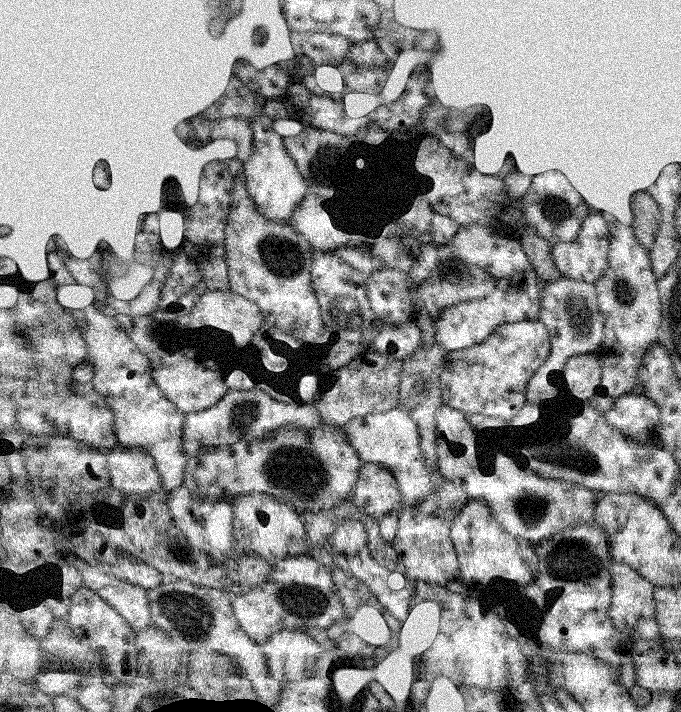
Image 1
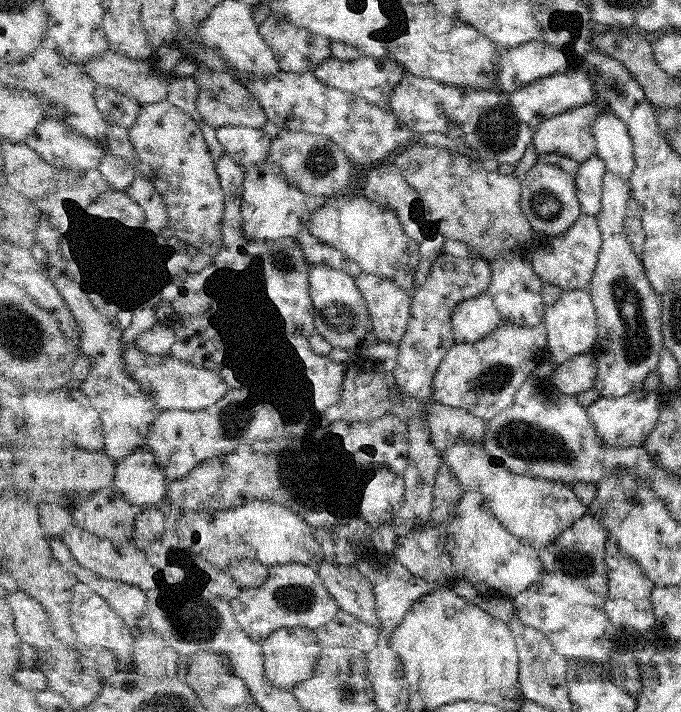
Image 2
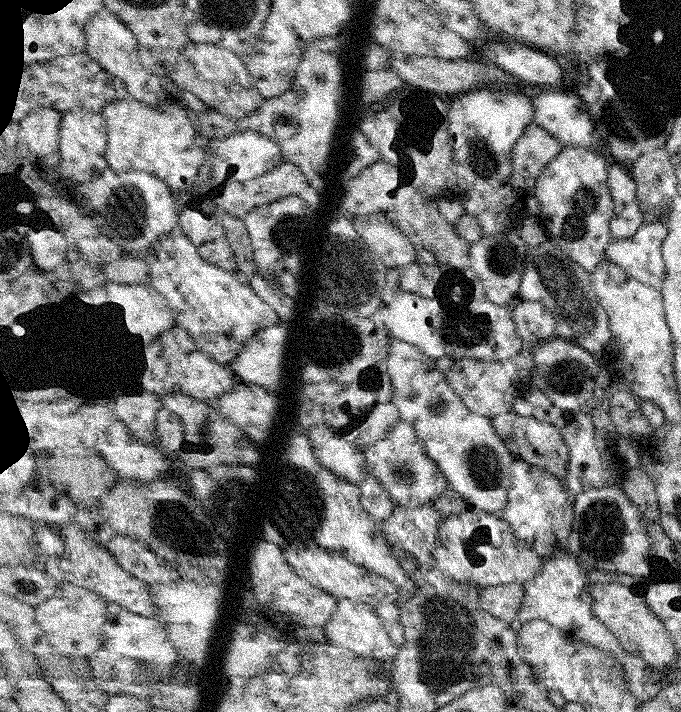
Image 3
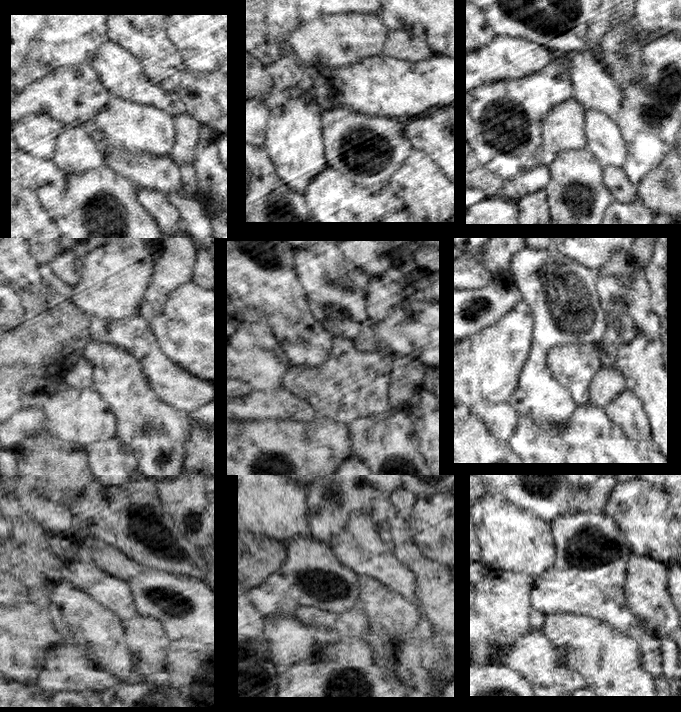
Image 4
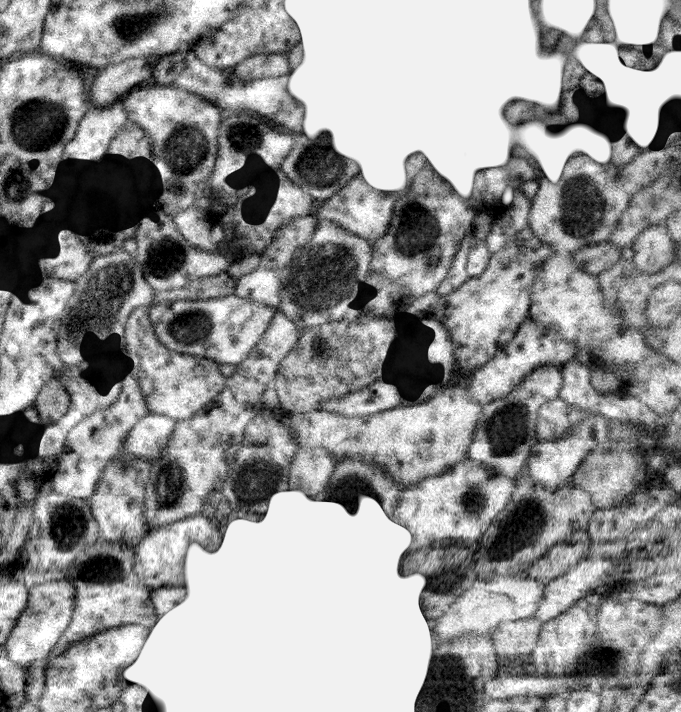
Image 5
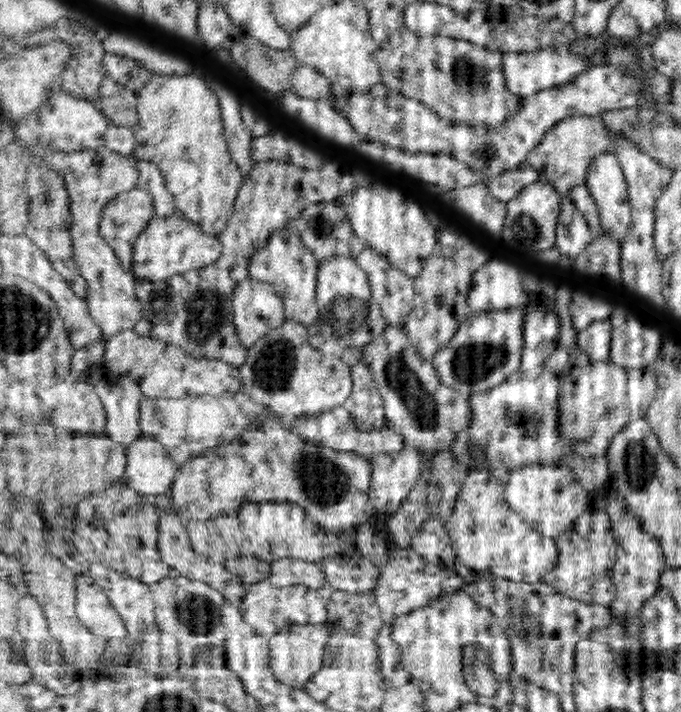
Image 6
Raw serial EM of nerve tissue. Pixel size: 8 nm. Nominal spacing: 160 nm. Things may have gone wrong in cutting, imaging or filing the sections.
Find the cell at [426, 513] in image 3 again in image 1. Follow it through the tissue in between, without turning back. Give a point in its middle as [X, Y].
[426, 543]

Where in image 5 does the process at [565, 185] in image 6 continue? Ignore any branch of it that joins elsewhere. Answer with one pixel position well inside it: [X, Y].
[130, 148]

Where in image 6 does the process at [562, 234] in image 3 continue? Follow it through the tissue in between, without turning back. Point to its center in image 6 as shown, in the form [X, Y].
[533, 222]

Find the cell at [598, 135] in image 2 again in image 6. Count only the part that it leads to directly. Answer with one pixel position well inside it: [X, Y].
[608, 184]

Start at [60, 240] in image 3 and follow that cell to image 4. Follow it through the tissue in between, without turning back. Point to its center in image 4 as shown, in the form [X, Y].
[11, 254]

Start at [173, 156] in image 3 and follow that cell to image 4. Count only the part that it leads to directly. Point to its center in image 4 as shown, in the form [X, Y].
[143, 129]

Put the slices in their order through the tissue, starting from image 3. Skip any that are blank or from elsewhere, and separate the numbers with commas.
3, 5, 4, 1, 2, 6

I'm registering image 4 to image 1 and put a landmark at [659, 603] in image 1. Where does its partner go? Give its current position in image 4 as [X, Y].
[675, 586]

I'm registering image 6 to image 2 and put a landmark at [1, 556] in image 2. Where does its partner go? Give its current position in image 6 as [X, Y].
[6, 548]

